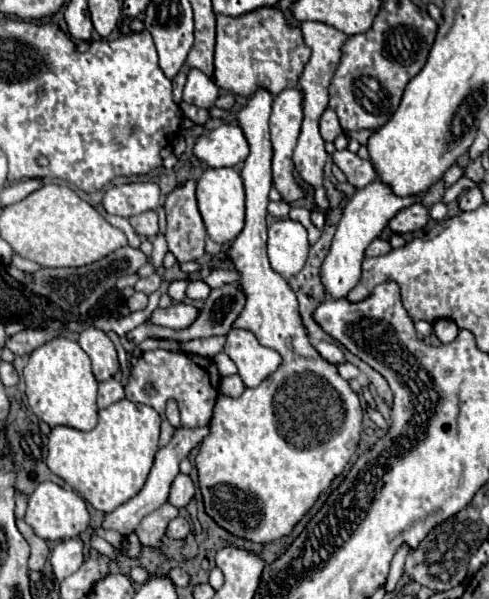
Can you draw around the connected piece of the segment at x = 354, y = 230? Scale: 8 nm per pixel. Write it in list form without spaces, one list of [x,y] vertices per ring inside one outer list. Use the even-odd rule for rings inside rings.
[[[374,181],[368,187],[360,189],[354,193],[354,197],[346,203],[340,225],[336,229],[332,247],[328,257],[322,263],[322,283],[326,287],[326,293],[332,299],[344,299],[350,289],[356,287],[360,275],[362,275],[362,259],[364,259],[364,249],[370,245],[372,239],[376,239],[382,229],[388,225],[388,221],[404,207],[416,203],[418,197],[396,197],[390,187],[386,187],[382,181]]]

